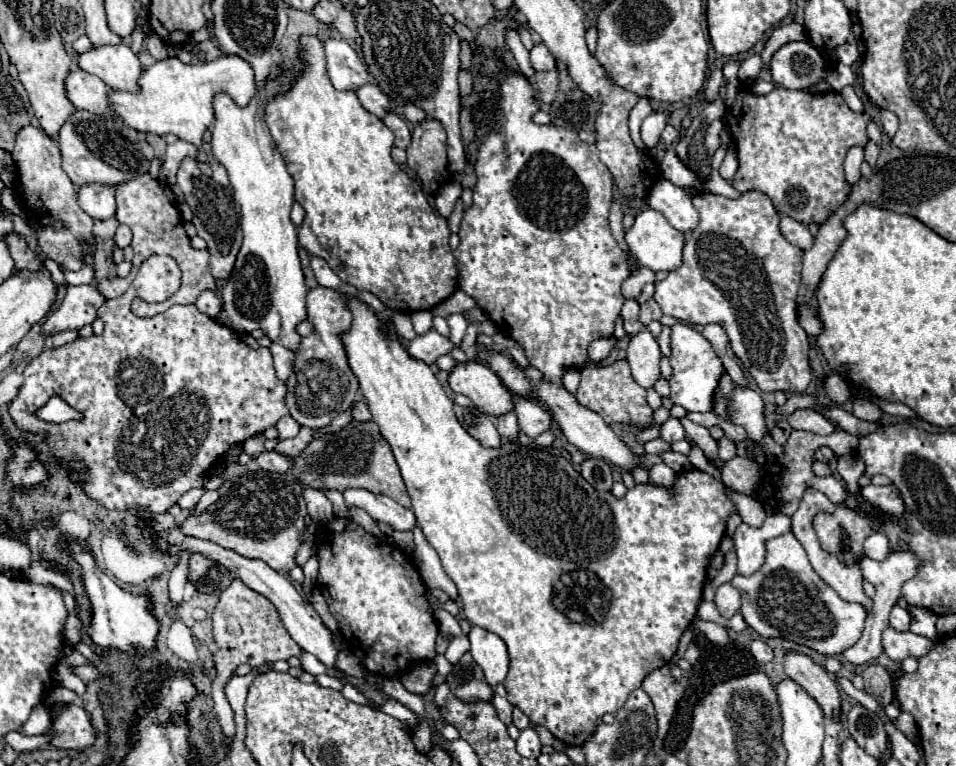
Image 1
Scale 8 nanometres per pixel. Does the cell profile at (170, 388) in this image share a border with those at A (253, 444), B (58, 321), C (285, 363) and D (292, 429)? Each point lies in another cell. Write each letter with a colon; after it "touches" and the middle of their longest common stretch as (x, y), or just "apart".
A: touches (252, 436)
B: touches (99, 307)
C: touches (273, 366)
D: touches (280, 418)

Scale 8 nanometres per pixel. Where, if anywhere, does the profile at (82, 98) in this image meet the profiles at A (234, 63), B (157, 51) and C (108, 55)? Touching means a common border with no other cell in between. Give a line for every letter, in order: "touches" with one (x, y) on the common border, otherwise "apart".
A: touches (110, 104)
B: apart
C: touches (96, 76)

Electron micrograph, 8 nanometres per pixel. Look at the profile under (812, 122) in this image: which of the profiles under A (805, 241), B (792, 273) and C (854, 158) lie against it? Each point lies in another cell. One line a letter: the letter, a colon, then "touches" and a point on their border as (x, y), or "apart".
A: touches (795, 219)
B: touches (767, 196)
C: touches (843, 162)

